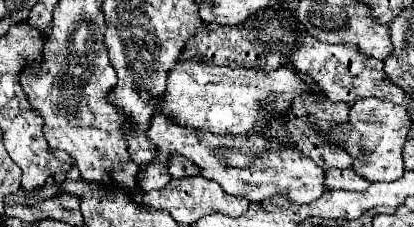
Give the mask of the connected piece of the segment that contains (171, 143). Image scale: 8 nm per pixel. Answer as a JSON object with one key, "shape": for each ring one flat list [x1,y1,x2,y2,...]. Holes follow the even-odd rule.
{"shape":[[154,113,152,119,150,119,150,127,146,131,146,137,152,141,152,145,156,145,158,155,154,157,152,163,142,165,142,169,138,173,138,187,142,191,160,189,170,181,170,173,168,173,166,165,168,165,170,155,174,155,174,153,184,155,186,159,192,159,200,167,200,173,206,179,216,181,230,195,246,197,252,203,254,201,264,201,268,197,284,195,288,201,302,205,302,203,312,203,326,189,324,187,324,171,318,165,314,165,312,159,300,155,292,147,278,147,276,139,270,139,270,137,264,137,264,135,236,135,236,137,232,137,232,135,212,135,210,131,200,131,200,129,174,125,164,115],[216,147,228,147,230,151,256,151,258,159,252,167,246,167,246,169,228,167,222,159,216,157,216,153,218,153]]}

